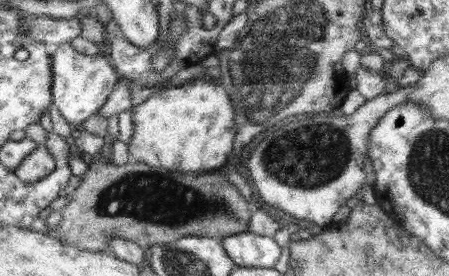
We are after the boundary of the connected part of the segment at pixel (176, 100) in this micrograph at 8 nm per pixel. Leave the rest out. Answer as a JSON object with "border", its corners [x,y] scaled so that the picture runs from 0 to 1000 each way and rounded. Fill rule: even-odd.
{"border":[[[459,272],[419,290],[403,312],[367,319],[339,341],[323,370],[296,388],[298,493],[285,518],[290,580],[325,591],[343,605],[401,620],[410,627],[461,627],[470,612],[486,612],[503,591],[503,562],[517,540],[521,489],[521,417],[512,380],[508,330],[494,322],[490,304],[477,308],[472,286]]]}

